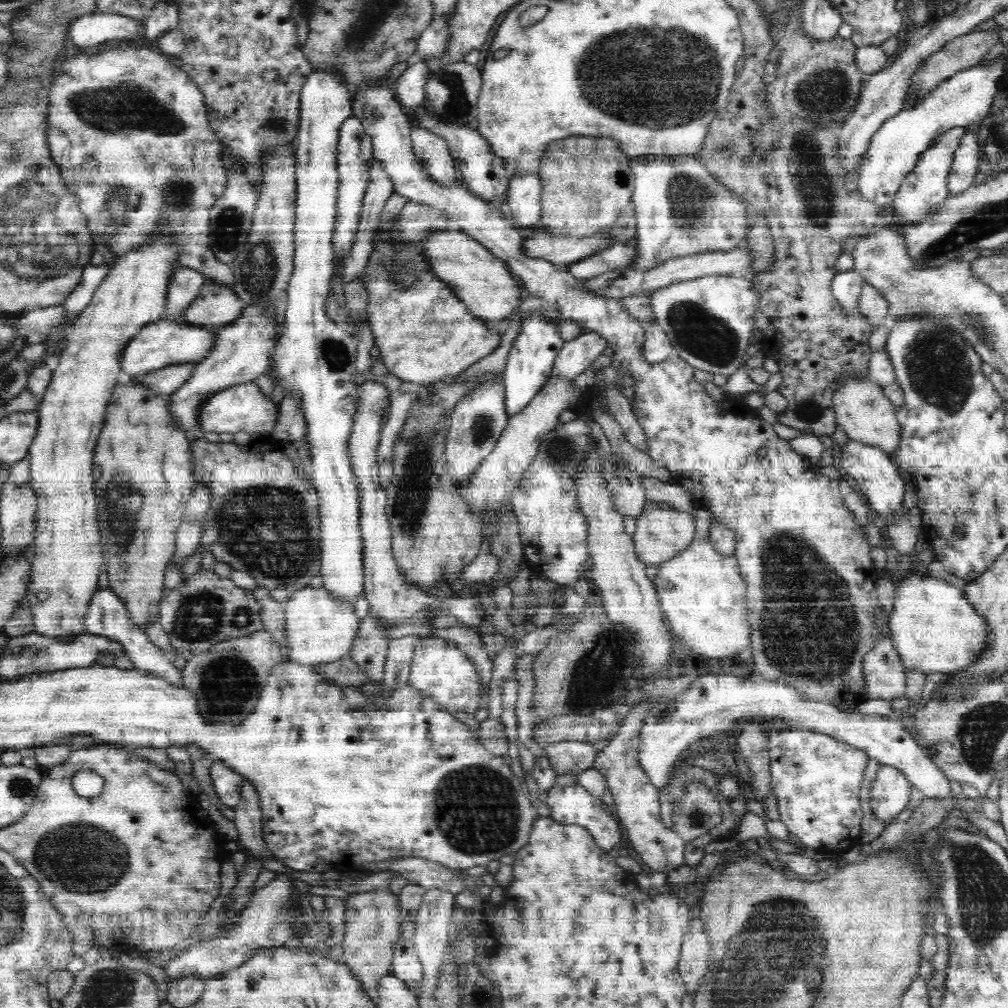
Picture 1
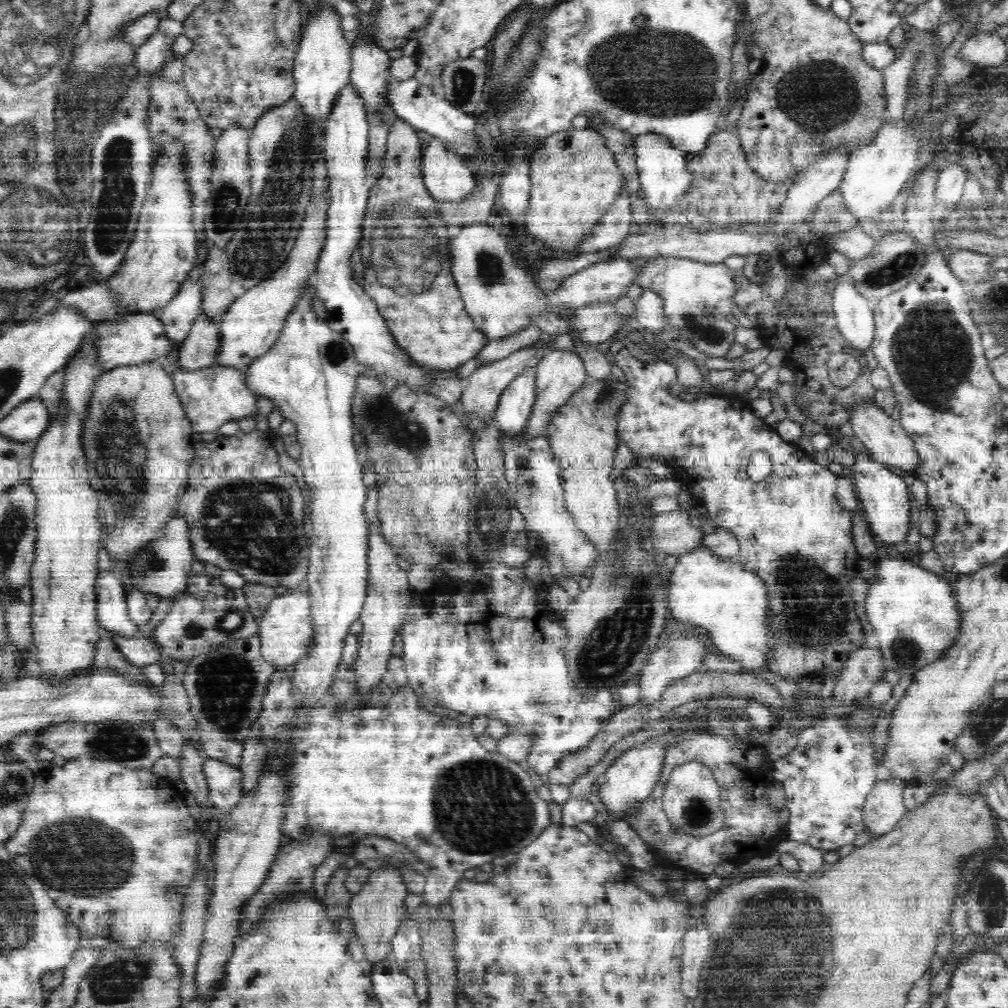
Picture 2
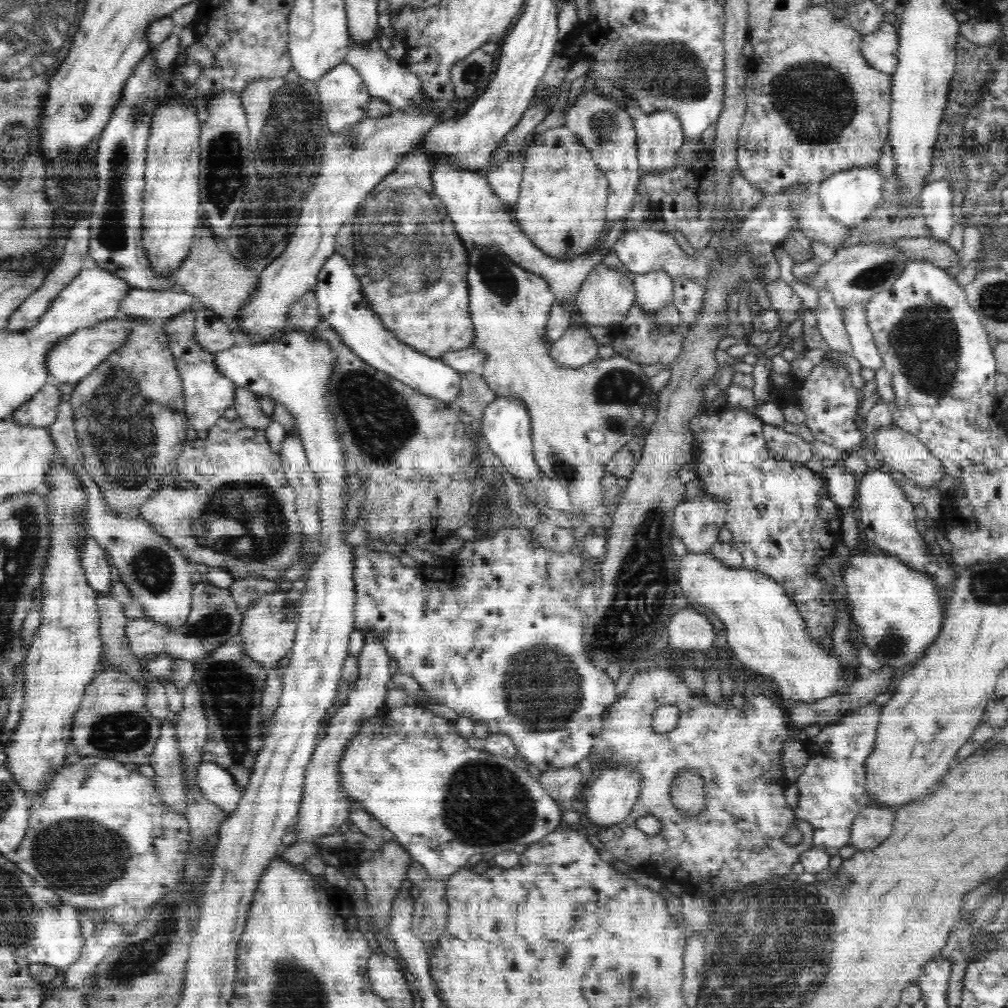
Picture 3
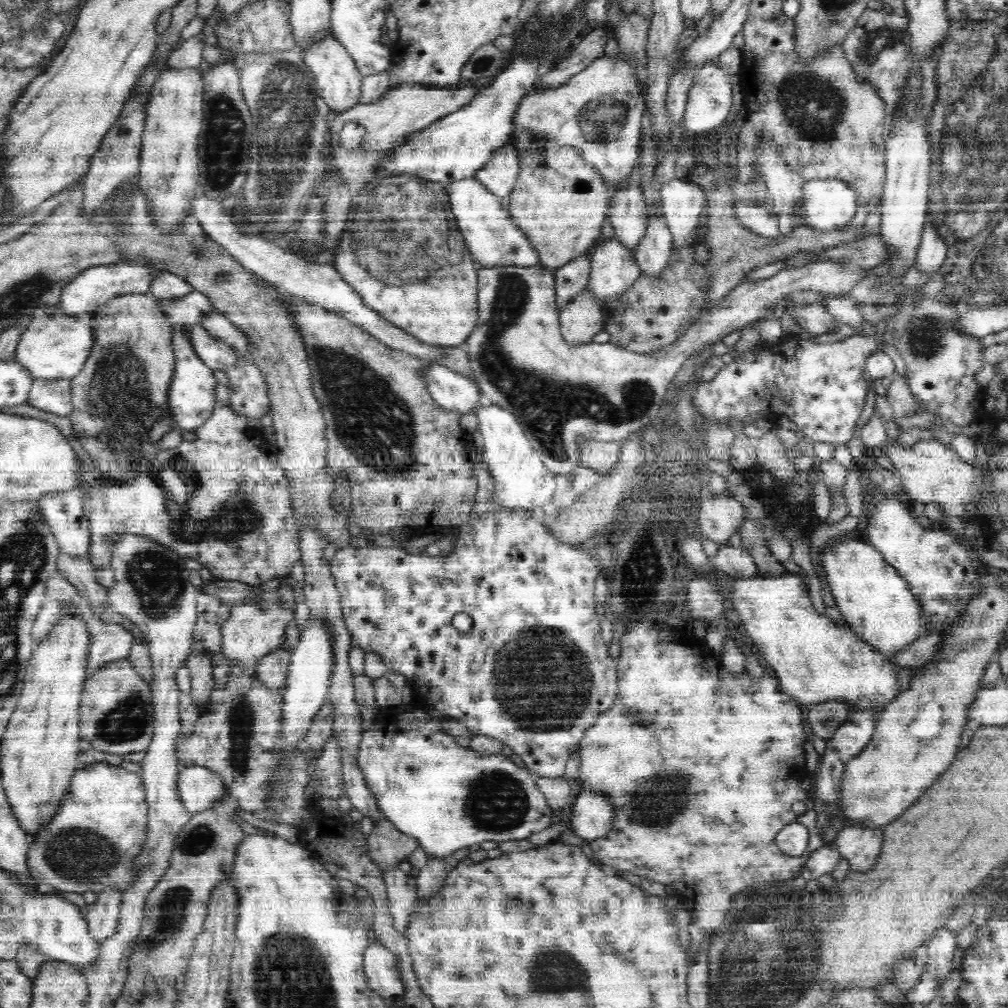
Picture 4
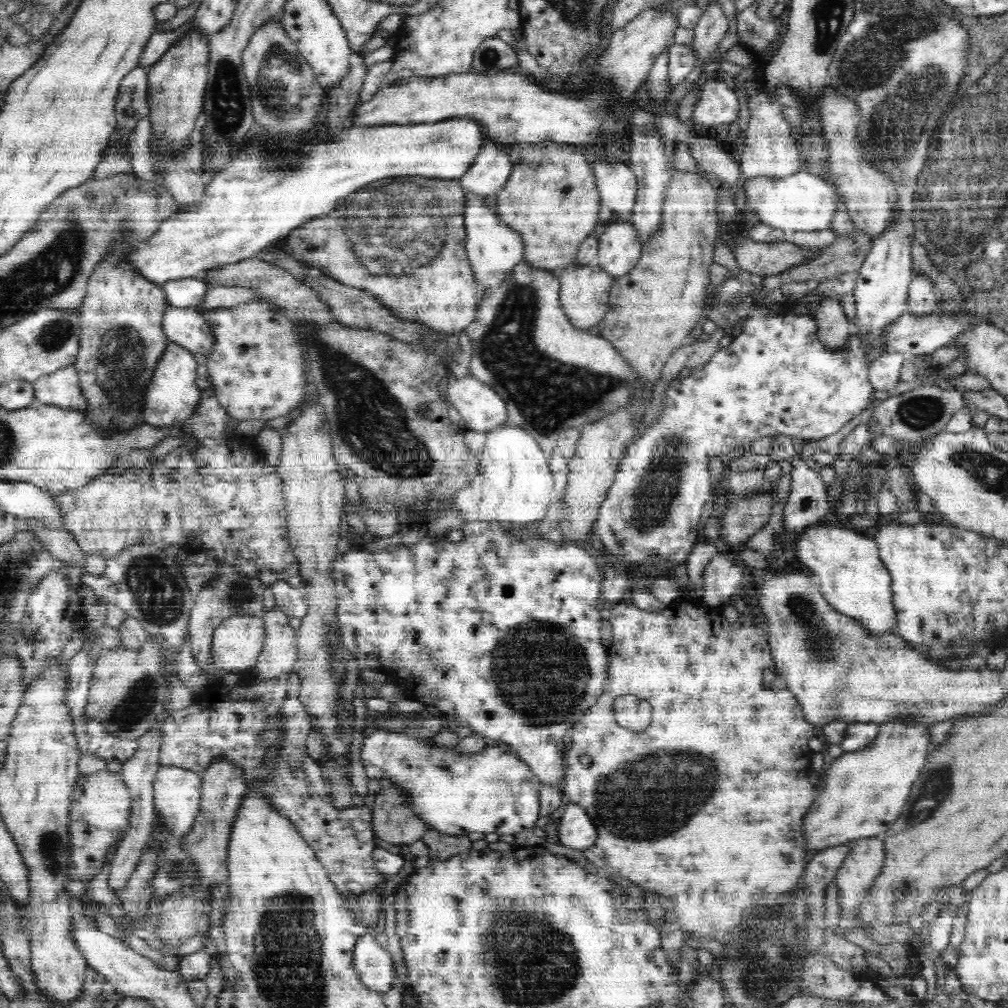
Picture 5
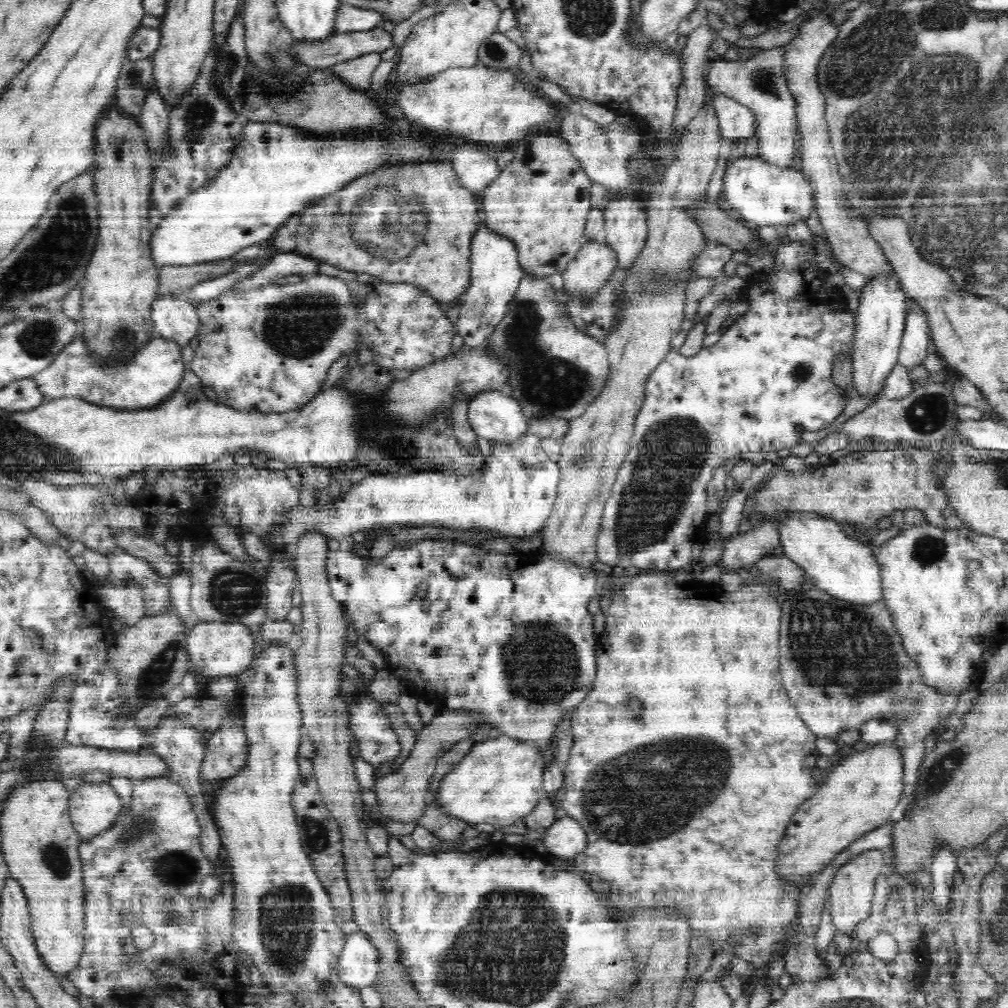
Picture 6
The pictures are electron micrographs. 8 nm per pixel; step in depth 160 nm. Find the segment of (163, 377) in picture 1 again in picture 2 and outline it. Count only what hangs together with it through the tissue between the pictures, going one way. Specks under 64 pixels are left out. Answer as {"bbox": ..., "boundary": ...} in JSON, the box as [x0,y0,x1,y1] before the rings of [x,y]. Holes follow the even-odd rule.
{"bbox":[177,313,221,370],"boundary":[[[201,313],[191,326],[186,340],[181,344],[177,354],[177,362],[181,370],[198,370],[199,367],[210,366],[221,348],[221,331],[218,319]]]}

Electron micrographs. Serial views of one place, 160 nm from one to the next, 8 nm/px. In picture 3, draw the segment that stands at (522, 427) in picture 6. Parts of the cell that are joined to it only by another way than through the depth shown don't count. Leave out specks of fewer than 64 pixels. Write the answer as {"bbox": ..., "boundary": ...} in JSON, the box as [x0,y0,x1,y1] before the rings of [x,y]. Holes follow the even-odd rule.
{"bbox":[314,251,463,402],"boundary":[[[334,251],[324,266],[320,269],[317,284],[314,287],[319,304],[321,320],[329,323],[340,335],[342,342],[350,347],[361,360],[370,366],[392,376],[396,380],[419,390],[422,394],[438,398],[440,401],[454,402],[463,385],[460,373],[448,366],[444,361],[430,358],[407,344],[398,340],[398,337],[382,325],[378,313],[366,305],[362,296],[362,285],[354,269],[341,256]]]}

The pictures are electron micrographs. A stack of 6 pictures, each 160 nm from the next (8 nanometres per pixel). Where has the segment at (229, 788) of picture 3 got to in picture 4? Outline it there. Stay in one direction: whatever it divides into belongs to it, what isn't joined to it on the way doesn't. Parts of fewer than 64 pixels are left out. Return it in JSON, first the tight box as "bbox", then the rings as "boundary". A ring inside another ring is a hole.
{"bbox":[176,765,228,815],"boundary":[[[198,765],[180,768],[176,785],[179,800],[192,815],[208,810],[228,791],[222,777]]]}

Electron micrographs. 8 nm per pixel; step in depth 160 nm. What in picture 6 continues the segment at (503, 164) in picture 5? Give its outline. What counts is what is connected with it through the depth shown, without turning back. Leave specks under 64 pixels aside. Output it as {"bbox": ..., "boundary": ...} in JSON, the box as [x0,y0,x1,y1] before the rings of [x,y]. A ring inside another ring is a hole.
{"bbox":[449,146,500,190],"boundary":[[[462,146],[449,159],[458,180],[470,190],[485,190],[486,186],[498,176],[500,168],[494,158],[486,156],[478,148]]]}

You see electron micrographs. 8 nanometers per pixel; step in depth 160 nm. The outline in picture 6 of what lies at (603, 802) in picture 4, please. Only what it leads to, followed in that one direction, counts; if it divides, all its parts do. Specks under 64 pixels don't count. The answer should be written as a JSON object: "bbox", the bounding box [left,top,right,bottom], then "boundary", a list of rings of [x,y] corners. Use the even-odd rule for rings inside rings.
{"bbox":[543,817,587,860],"boundary":[[[572,817],[556,819],[552,826],[545,830],[543,843],[546,852],[560,859],[574,860],[578,855],[582,855],[587,846],[586,831],[582,825],[578,824]]]}

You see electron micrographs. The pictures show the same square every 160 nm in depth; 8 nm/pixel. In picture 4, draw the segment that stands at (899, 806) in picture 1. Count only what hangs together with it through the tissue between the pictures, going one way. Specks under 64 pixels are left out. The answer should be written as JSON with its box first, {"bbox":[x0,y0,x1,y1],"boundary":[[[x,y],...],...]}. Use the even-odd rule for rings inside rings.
{"bbox":[833,825,883,873],"boundary":[[[846,825],[837,834],[833,845],[850,862],[852,873],[864,873],[876,864],[883,842],[882,828]]]}

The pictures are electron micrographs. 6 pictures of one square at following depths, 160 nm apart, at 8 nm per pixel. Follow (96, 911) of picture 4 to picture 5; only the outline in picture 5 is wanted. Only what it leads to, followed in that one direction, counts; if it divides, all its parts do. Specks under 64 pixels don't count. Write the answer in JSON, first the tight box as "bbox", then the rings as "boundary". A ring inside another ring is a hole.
{"bbox":[108,722,162,892],"boundary":[[[154,722],[154,726],[148,730],[147,734],[138,740],[138,746],[134,756],[131,756],[126,762],[123,763],[120,771],[122,773],[123,781],[126,783],[128,791],[130,791],[130,795],[132,795],[132,810],[130,818],[128,818],[128,830],[126,830],[124,838],[118,843],[116,853],[112,856],[110,861],[108,886],[110,887],[110,890],[113,890],[113,892],[120,892],[120,890],[126,886],[126,882],[128,882],[128,878],[130,878],[130,875],[133,873],[133,870],[139,861],[142,851],[150,843],[151,830],[154,827],[155,822],[153,784],[156,778],[156,772],[158,772],[159,768],[161,767],[159,754],[161,751],[160,745],[162,745],[162,733],[161,730],[159,731],[155,728],[157,727],[156,725],[157,722]]]}

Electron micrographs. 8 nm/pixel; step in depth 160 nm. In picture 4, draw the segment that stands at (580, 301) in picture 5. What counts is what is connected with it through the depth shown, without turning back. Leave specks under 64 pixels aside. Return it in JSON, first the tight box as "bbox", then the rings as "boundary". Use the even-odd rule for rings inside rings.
{"bbox":[560,288,605,346],"boundary":[[[588,288],[579,291],[560,309],[561,335],[565,342],[579,346],[592,342],[592,338],[602,331],[605,303]]]}

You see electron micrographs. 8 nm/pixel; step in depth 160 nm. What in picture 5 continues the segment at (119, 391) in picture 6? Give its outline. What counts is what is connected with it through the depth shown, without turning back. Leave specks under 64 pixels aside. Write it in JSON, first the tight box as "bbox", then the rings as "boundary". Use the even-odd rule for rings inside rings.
{"bbox":[32,341,200,426],"boundary":[[[169,341],[162,358],[158,360],[156,372],[146,388],[144,406],[142,406],[142,423],[150,426],[178,426],[178,422],[186,422],[194,415],[200,402],[200,388],[196,383],[198,368],[194,355],[183,346]],[[74,363],[38,378],[32,386],[39,404],[73,407],[74,410],[85,410],[88,406],[79,385],[79,376]]]}

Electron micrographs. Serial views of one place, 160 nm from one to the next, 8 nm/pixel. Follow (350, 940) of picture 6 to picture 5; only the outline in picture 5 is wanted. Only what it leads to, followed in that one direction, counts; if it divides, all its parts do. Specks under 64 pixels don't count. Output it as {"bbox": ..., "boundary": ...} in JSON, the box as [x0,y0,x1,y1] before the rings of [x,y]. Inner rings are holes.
{"bbox":[353,932,395,992],"boundary":[[[371,932],[358,939],[354,948],[353,968],[359,981],[372,992],[392,990],[395,968],[391,954],[384,950]]]}

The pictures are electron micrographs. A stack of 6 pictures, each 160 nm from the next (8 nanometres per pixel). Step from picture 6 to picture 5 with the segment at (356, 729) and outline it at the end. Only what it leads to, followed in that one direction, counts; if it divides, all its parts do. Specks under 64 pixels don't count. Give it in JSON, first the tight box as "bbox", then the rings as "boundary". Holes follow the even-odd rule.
{"bbox":[361,729,542,836],"boundary":[[[376,729],[366,740],[361,748],[361,760],[364,764],[366,776],[368,778],[389,778],[395,786],[400,786],[406,789],[406,793],[410,794],[409,802],[412,802],[413,810],[420,814],[421,821],[432,830],[437,830],[442,834],[449,834],[450,836],[467,836],[472,832],[481,832],[482,834],[518,834],[526,828],[533,828],[536,820],[540,818],[540,795],[542,781],[530,770],[530,767],[522,762],[513,751],[502,751],[499,746],[488,746],[478,753],[458,753],[454,749],[434,748],[431,746],[431,740],[421,740],[416,736],[408,736],[406,733],[388,732],[385,729]]]}

